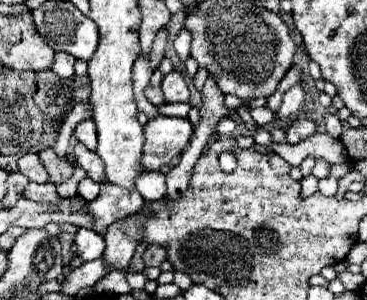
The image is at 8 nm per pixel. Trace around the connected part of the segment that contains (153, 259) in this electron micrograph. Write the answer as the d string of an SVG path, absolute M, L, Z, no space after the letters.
M149 245L143 253L145 267L159 267L165 261L165 249L161 245Z

